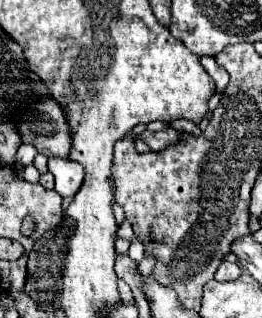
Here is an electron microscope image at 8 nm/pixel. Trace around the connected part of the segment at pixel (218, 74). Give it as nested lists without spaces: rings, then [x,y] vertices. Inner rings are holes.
[[[208,55],[200,57],[200,63],[202,63],[202,67],[212,75],[212,79],[216,81],[216,91],[224,91],[226,85],[228,85],[228,71],[226,71],[224,67],[220,67],[220,65],[214,61],[214,57],[208,57]]]

